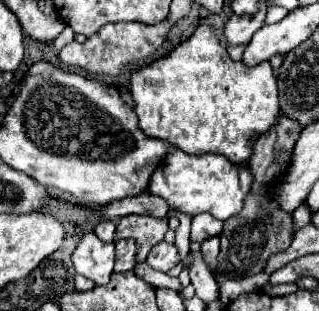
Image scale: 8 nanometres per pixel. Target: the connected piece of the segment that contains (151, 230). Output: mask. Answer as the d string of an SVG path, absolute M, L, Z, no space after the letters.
M123 216L115 230L115 240L121 238L133 238L137 242L137 262L145 262L149 250L163 240L167 232L167 220L165 218L151 218L151 216Z

